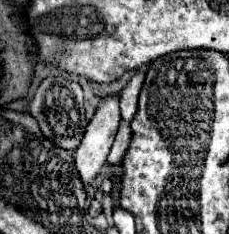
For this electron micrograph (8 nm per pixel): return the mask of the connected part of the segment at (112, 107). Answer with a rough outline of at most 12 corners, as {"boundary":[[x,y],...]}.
{"boundary":[[119,97],[103,99],[75,151],[85,187],[105,165]]}

